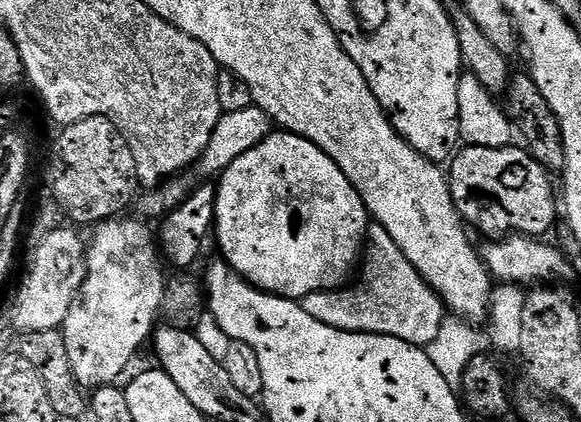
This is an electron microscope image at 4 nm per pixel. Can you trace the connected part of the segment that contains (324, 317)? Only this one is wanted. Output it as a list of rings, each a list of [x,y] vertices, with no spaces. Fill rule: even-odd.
[[[370,224],[363,250],[363,264],[360,266],[356,281],[357,285],[350,284],[340,291],[308,293],[306,297],[300,298],[299,304],[303,307],[303,311],[307,311],[307,315],[311,315],[311,319],[319,319],[319,323],[327,323],[327,327],[335,327],[348,333],[378,333],[403,339],[418,347],[426,347],[439,335],[440,325],[447,318],[447,310],[441,302],[441,296],[425,282],[423,275],[419,275],[419,271],[415,271],[411,259],[403,255],[399,243],[395,243],[395,239],[382,225]]]

